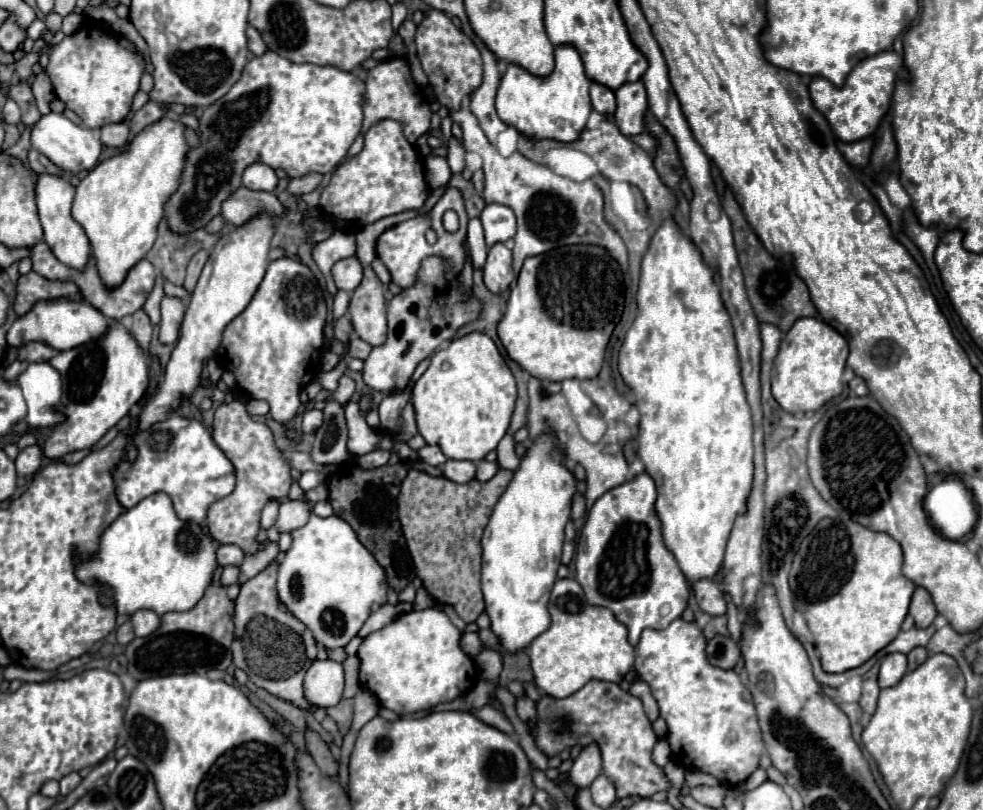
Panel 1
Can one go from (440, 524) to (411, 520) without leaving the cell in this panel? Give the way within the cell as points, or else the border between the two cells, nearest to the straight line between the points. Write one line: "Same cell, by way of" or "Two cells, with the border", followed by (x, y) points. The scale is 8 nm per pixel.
Same cell, by way of (426, 521)

